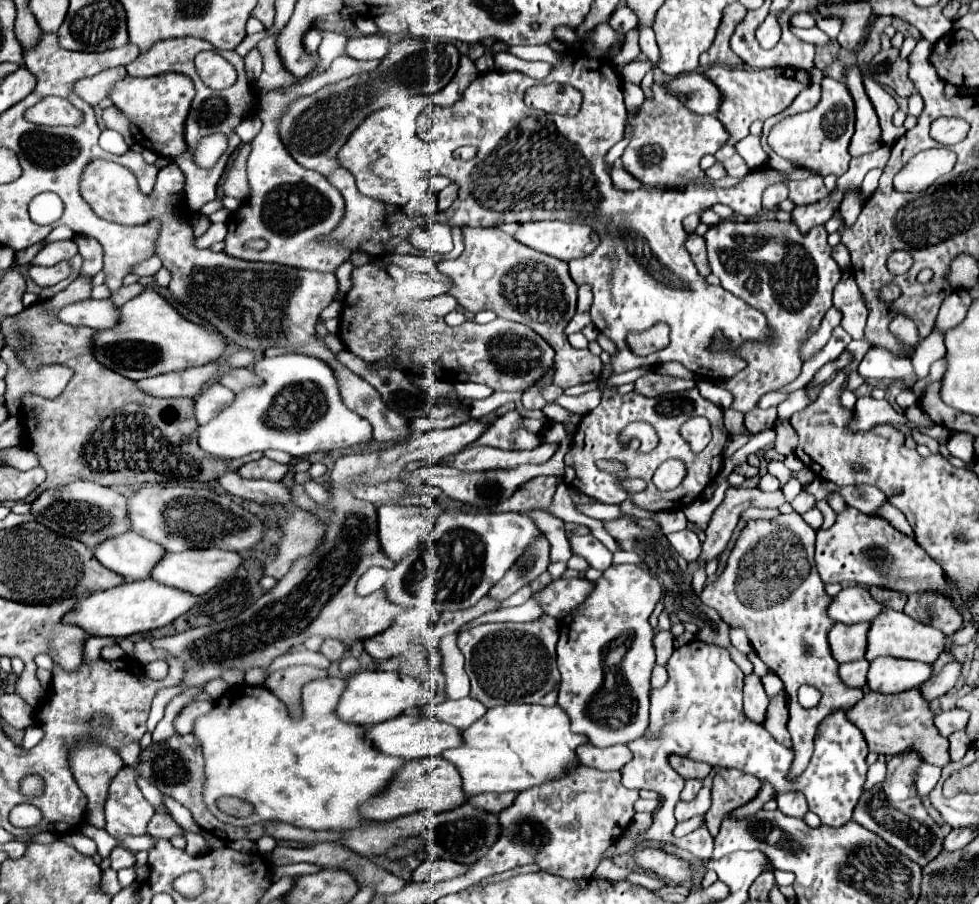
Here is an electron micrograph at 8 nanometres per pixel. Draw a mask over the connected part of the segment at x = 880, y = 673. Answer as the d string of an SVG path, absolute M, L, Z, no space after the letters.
M877 657L869 663L867 687L875 693L901 693L923 685L931 677L931 669L921 661Z

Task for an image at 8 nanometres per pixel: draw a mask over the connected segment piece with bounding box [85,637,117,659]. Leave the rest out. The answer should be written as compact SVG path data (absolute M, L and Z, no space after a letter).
M91 637L87 643L85 643L85 655L87 659L97 659L101 649L105 645L115 645L117 641L115 639L105 639L105 637Z

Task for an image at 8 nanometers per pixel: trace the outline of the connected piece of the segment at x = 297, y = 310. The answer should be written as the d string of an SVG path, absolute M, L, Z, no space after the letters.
M93 159L81 175L81 195L99 217L121 225L141 225L153 219L161 223L159 237L155 241L155 255L171 273L169 291L175 301L209 321L229 343L235 343L237 347L251 349L255 353L285 347L293 353L321 359L335 371L343 403L371 423L373 439L401 441L407 435L407 419L387 409L381 395L377 395L377 389L341 365L337 355L325 347L315 333L319 313L337 293L335 275L275 263L249 263L225 253L213 253L211 249L195 249L192 218L183 217L187 216L183 214L183 207L187 207L183 191L185 175L175 163L169 163L158 172L151 195L143 195L137 189L133 173L113 161Z

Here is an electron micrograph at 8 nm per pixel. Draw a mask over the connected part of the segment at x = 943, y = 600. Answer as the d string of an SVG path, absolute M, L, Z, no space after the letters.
M911 593L905 613L925 625L941 629L945 635L957 633L963 625L959 607L953 605L949 597L941 597L939 593Z

